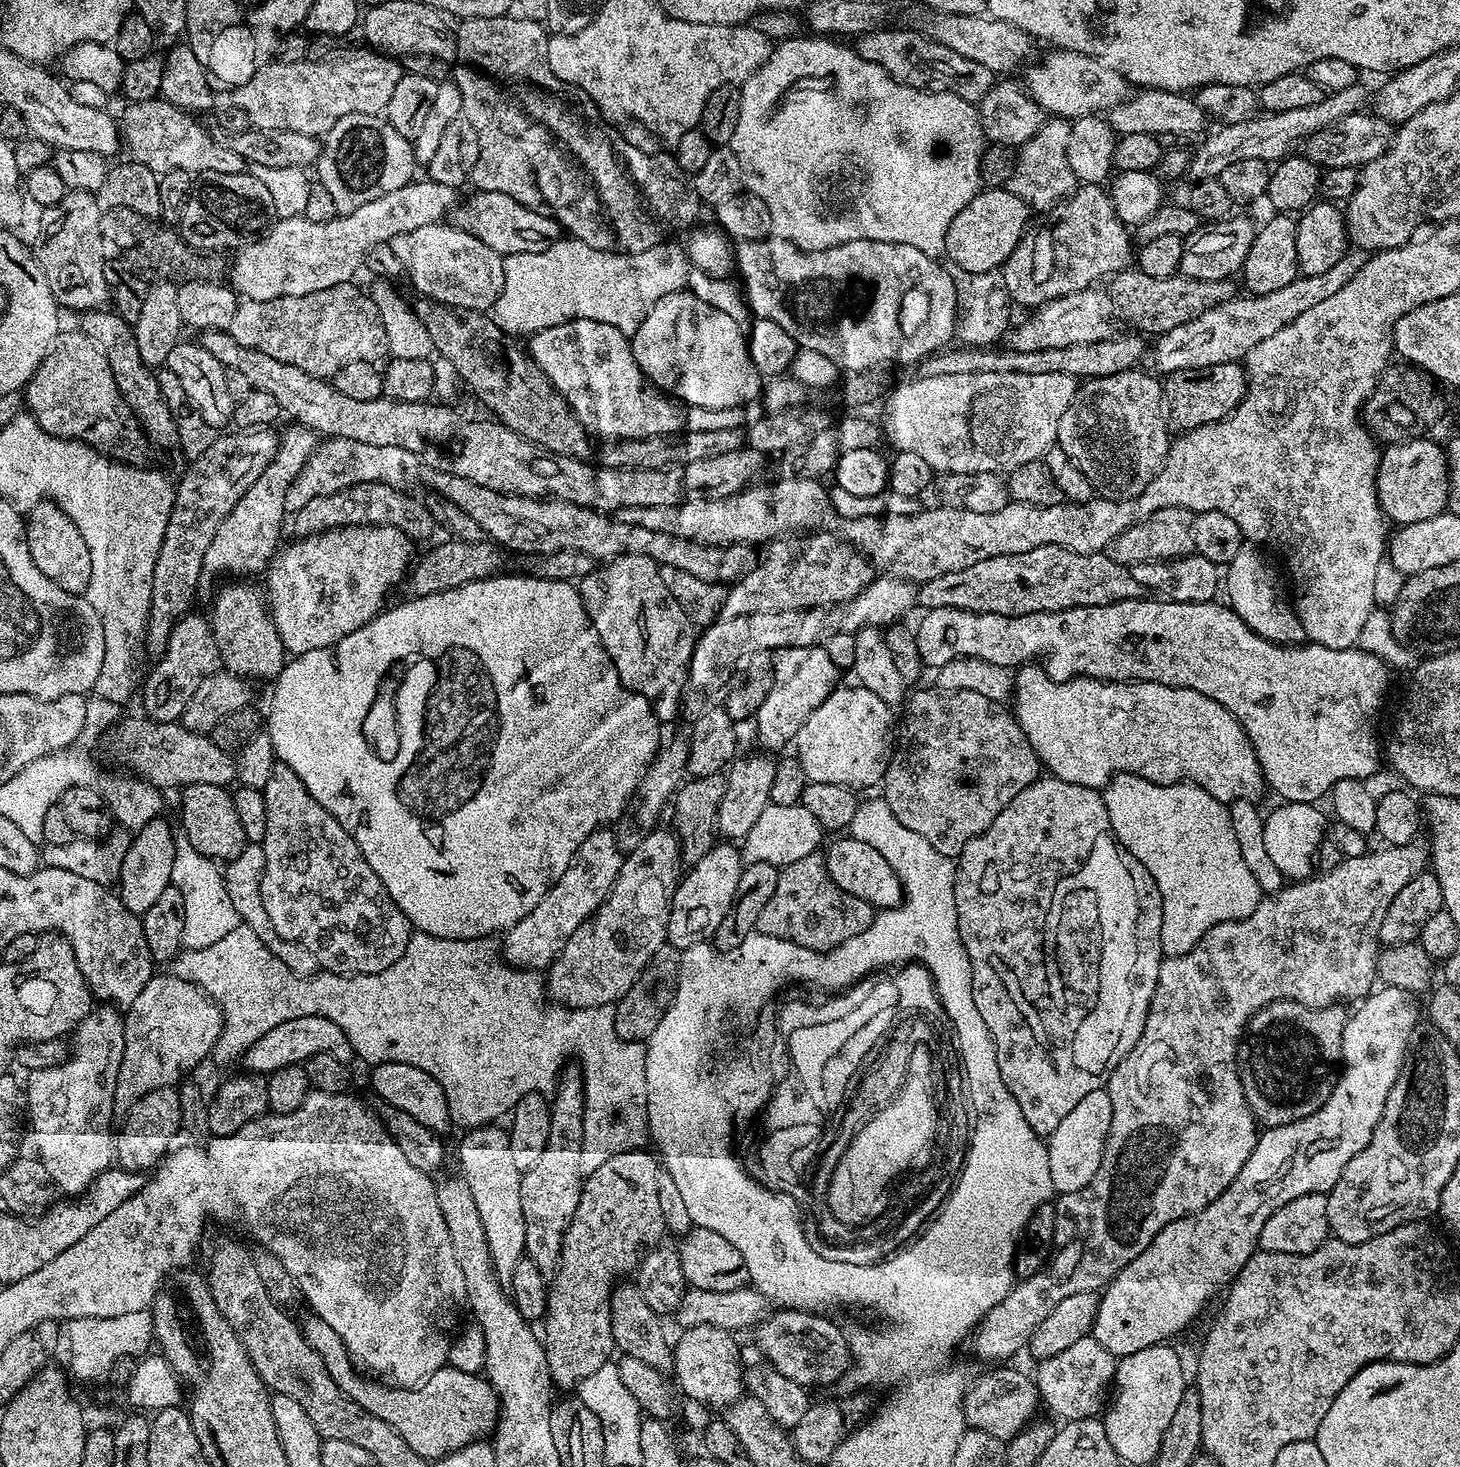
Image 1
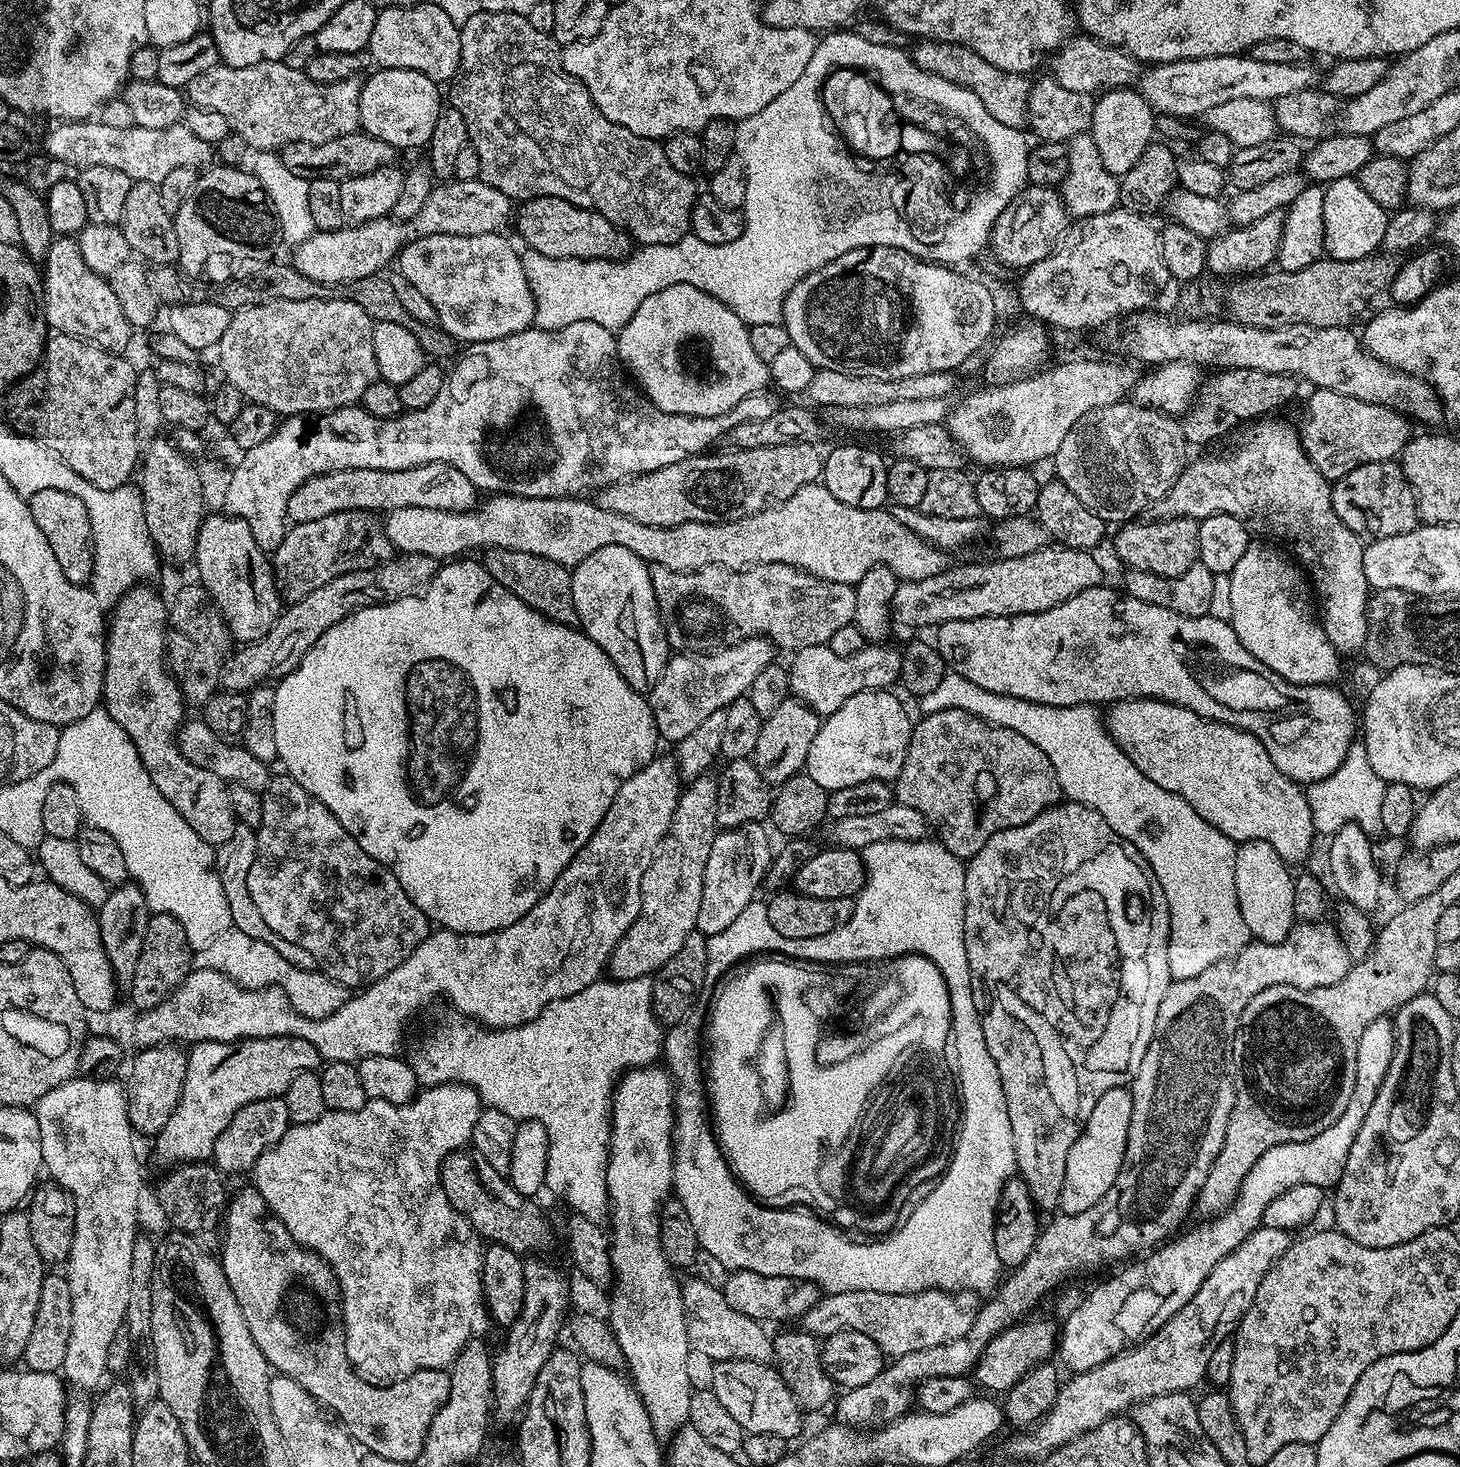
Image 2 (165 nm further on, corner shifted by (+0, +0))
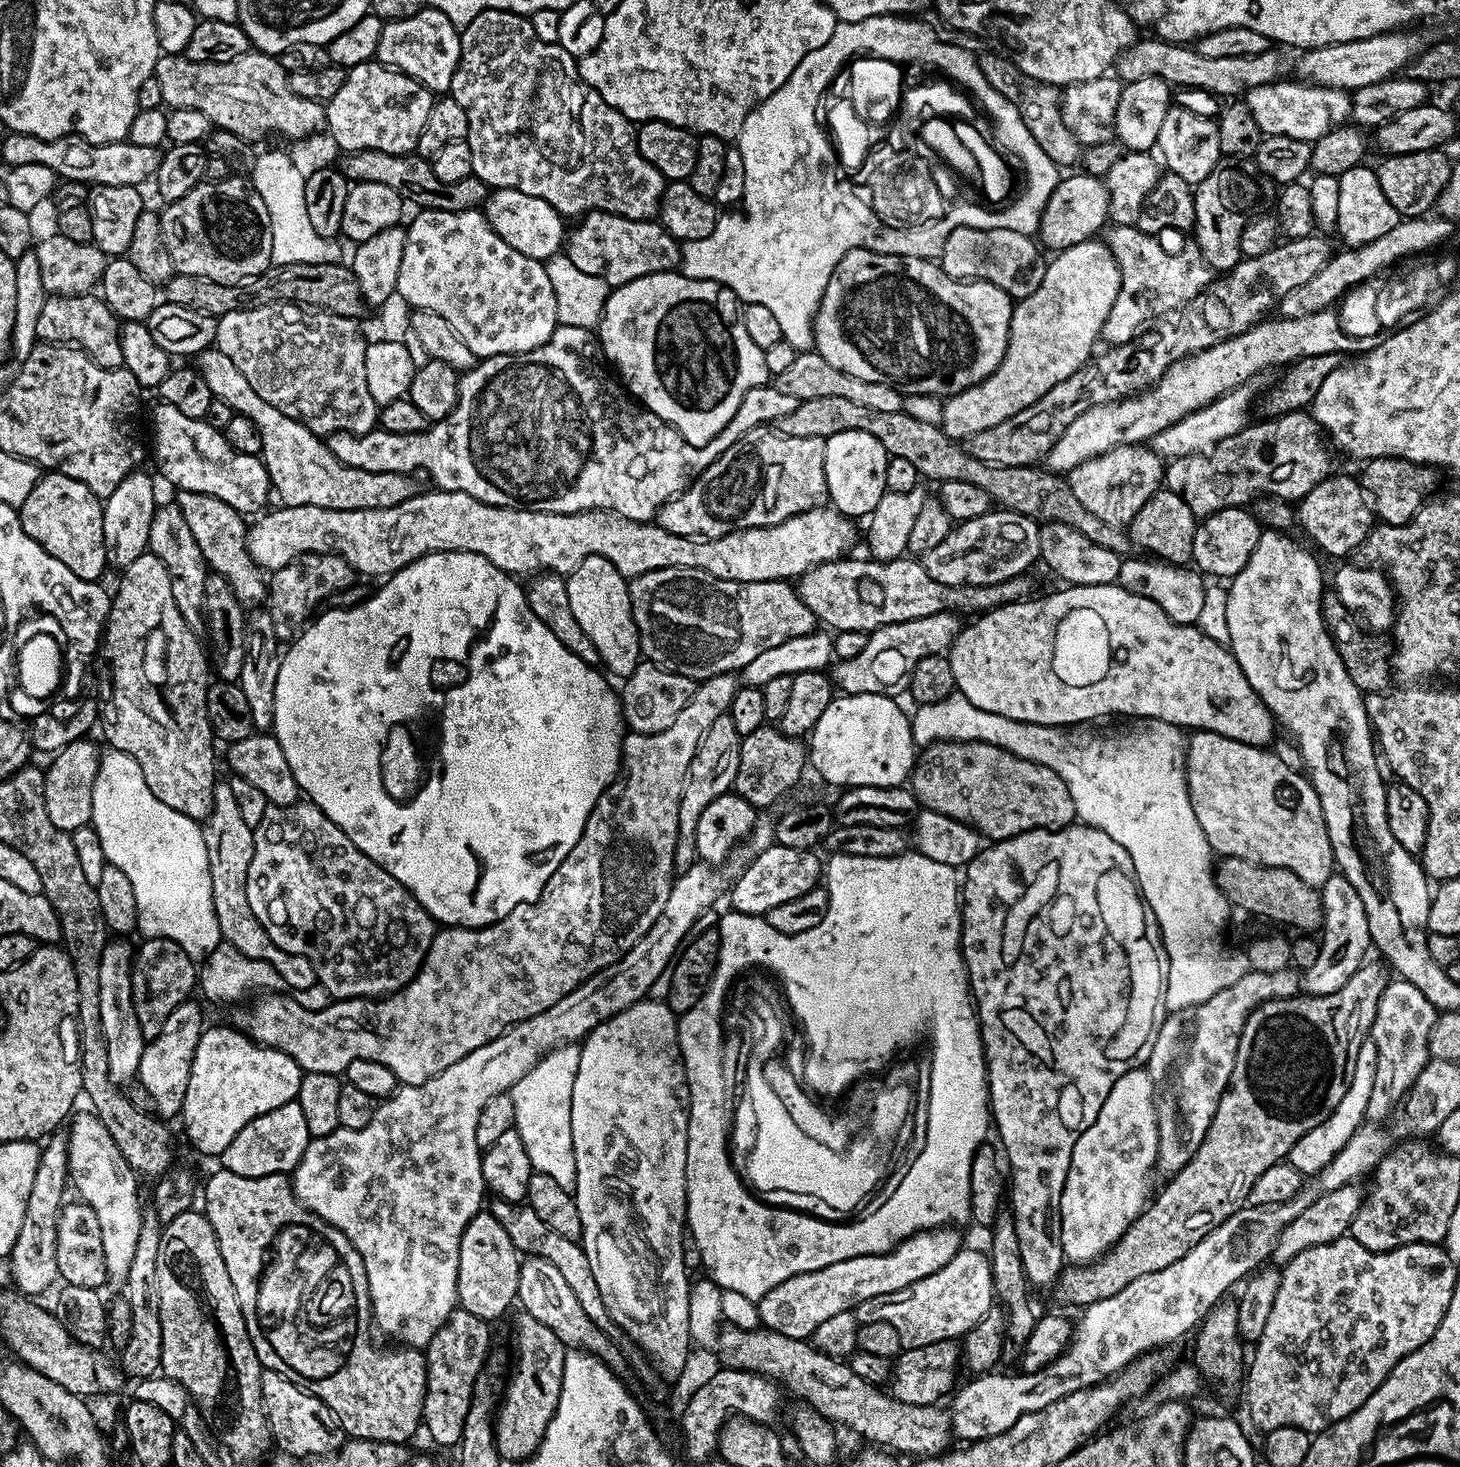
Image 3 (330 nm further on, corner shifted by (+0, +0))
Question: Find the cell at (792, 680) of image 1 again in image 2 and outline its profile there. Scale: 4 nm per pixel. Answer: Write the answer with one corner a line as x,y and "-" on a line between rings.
872,642
858,650
858,654
850,654
850,658
838,658
827,644
797,648
791,653
792,661
786,664
789,693
823,718
834,714
834,710
854,698
854,694
891,689
892,683
895,685
900,679
901,649
888,646
884,642

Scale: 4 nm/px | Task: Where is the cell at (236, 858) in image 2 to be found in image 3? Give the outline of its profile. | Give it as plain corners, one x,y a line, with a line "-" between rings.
218,782
214,786
214,806
208,819
203,821
202,827
206,838
206,854
210,862
214,914
218,918
223,943
234,946
234,950
255,960
257,965
271,968
277,977
281,976
292,987
289,989
293,993
317,984
312,963
298,954
290,954
274,946
271,931
264,928
258,918
254,918
254,910
250,910
250,902
246,902
246,874
250,870
250,858
254,858
254,829
246,826
246,821
238,810
238,802
234,799
234,790
230,790
227,782

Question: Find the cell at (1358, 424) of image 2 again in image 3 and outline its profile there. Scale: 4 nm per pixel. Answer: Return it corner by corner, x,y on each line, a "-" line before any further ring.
1307,411
1287,412
1281,416
1260,418
1257,421
1257,424
1255,421
1249,423
1247,428
1238,430
1238,434
1230,434
1230,438
1222,438
1222,442
1215,444
1209,452
1196,452
1192,456
1178,456
1167,461
1164,469
1167,491
1178,494
1178,498
1182,498
1186,506
1190,506
1197,518
1209,516
1218,510
1251,505
1250,502
1255,496
1299,502
1306,494
1310,494
1310,490
1314,490
1314,486
1318,486
1318,482
1333,475
1329,445
1322,435
1320,425

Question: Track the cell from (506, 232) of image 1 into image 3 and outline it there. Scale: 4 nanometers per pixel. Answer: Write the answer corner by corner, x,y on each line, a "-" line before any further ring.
587,212
575,221
576,229
566,236
566,254
578,270
594,278
602,278
609,286
634,282
634,278
646,278
646,274
671,272
680,262
680,244
655,219
635,220
622,218
609,212

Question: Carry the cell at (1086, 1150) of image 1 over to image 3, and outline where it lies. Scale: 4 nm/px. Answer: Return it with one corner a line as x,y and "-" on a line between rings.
1141,1066
1122,1074
1114,1082
1114,1090
1106,1094
1094,1126
1078,1138
1074,1154
1070,1158
1070,1174
1062,1190
1062,1250
1065,1261
1072,1264
1093,1264
1106,1255
1126,1230
1144,1213
1153,1195
1152,1172
1157,1171
1158,1158
1158,1118
1156,1117
1156,1087
1147,1067

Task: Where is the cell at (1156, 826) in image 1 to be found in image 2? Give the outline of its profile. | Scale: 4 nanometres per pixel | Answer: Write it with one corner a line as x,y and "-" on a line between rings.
951,670
945,671
942,682
938,682
930,694
919,697
918,704
921,708
919,711
926,716
951,708
966,710
994,726
1014,730
1022,734
1022,738
1030,738
1030,742
1034,742
1034,746
1038,746
1038,750
1050,758
1054,774
1058,774
1061,793
1069,801
1085,804
1102,814
1102,818
1106,818
1108,825
1118,833
1121,840
1139,853
1147,871
1158,878
1162,894
1166,894
1166,906
1170,910
1168,961
1173,980
1194,978
1204,970
1210,970
1210,966
1237,956
1250,942
1234,886
1237,841
1226,838
1226,834
1210,826
1210,822
1203,820
1185,800
1178,798
1178,794
1170,794
1170,790
1162,790
1162,786
1150,782
1150,778
1146,778
1146,774
1142,774
1142,770
1138,770
1138,766
1134,766
1134,762
1130,762
1130,758
1126,758
1124,751
1112,741
1099,707
1079,704
1059,708
1026,702
1020,698
982,690
968,678
962,678
962,674

